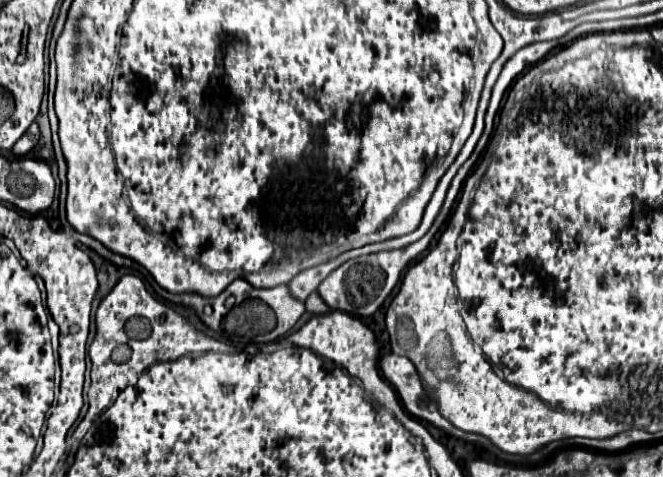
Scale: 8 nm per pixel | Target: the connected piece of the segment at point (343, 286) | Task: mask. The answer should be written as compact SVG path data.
M430 229L420 241L404 247L404 249L394 249L394 251L380 251L380 253L372 253L366 257L356 257L346 261L342 267L338 267L336 271L332 271L318 287L318 295L322 297L322 301L330 307L330 309L340 309L346 311L350 315L356 317L368 317L372 315L382 303L384 299L392 293L392 289L396 287L402 271L410 265L410 261L414 261L420 253L424 253L424 249L428 247L430 239L434 237L434 229Z

